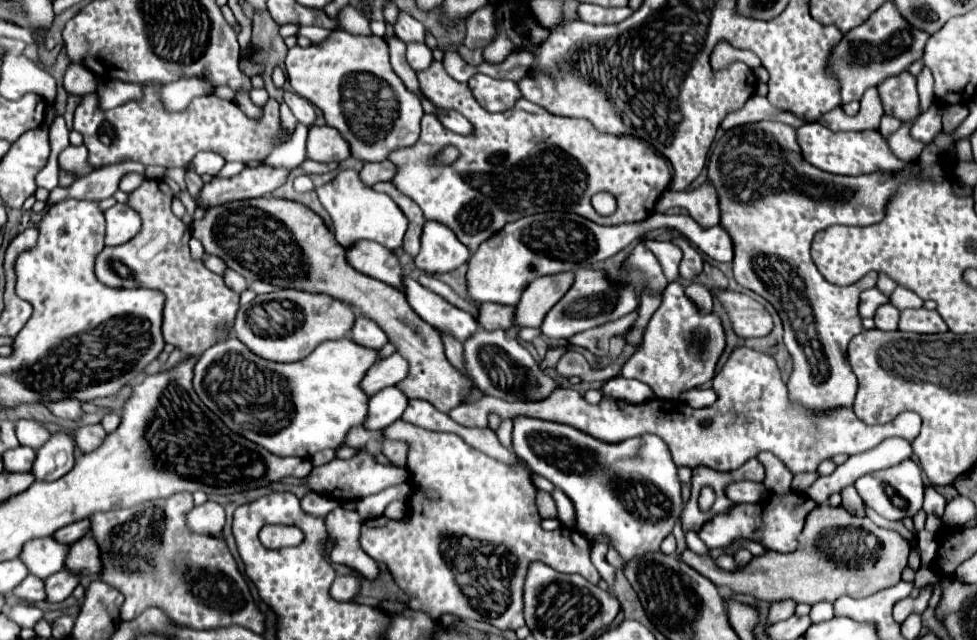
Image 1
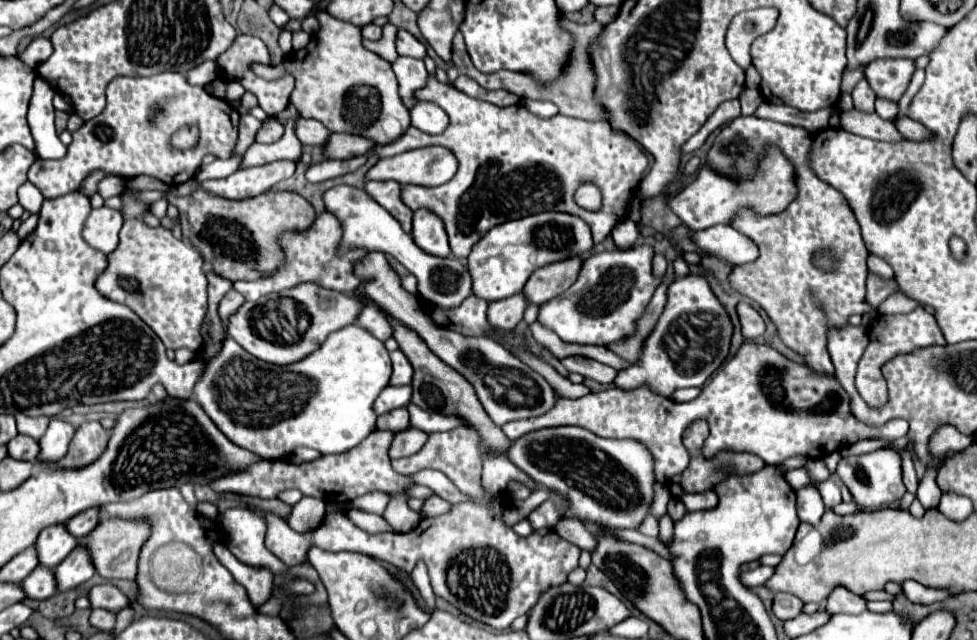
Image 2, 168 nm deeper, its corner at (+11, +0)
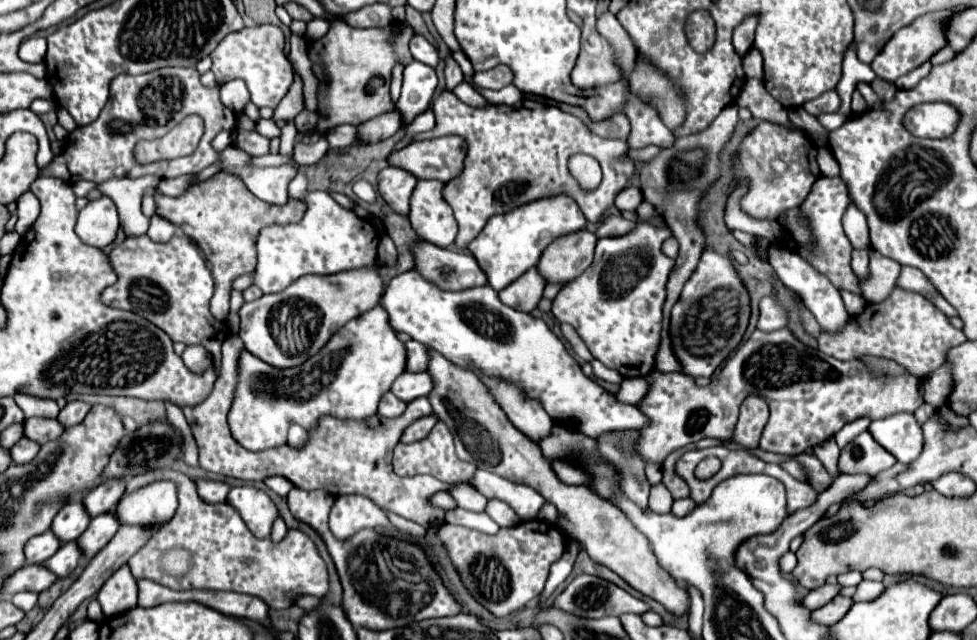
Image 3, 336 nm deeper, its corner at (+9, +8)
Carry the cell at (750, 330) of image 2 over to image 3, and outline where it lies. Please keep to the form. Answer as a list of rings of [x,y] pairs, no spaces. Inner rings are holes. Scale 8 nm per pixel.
[[[764,297],[760,301],[758,329],[760,331],[776,331],[786,325],[788,325],[788,311],[774,297]]]

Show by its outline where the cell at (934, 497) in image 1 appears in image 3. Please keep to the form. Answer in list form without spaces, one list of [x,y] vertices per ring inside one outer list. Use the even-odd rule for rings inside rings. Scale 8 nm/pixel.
[[[896,413],[894,417],[872,421],[868,431],[900,463],[914,461],[924,445],[922,427],[914,413]]]

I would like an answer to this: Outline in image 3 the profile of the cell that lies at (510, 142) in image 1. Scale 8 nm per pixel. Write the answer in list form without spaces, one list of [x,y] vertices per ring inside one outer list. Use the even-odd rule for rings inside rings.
[[[444,91],[434,99],[434,115],[436,127],[428,133],[416,135],[414,139],[460,135],[468,143],[464,171],[444,187],[444,199],[450,203],[460,227],[456,237],[456,245],[460,249],[464,249],[464,245],[482,231],[492,215],[508,213],[520,205],[562,191],[574,197],[590,223],[598,223],[634,173],[634,163],[624,159],[628,151],[626,141],[602,139],[578,117],[534,99],[528,99],[528,105],[518,103],[518,107],[488,105],[484,109],[474,109],[462,103],[454,93]],[[576,153],[586,153],[602,165],[602,183],[594,191],[584,191],[568,171],[568,159]]]

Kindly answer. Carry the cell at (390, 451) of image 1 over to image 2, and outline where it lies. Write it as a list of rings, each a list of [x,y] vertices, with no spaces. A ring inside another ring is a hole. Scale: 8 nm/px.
[[[406,429],[402,433],[396,433],[392,439],[392,445],[388,449],[388,455],[390,455],[390,459],[414,455],[416,451],[420,451],[420,447],[426,443],[426,439],[428,439],[428,435],[420,429]]]

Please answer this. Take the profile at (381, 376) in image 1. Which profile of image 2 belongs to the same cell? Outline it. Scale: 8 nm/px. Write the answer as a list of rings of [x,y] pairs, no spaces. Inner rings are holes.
[[[394,351],[390,353],[390,357],[392,357],[390,385],[408,385],[412,381],[412,365],[408,363],[402,351]]]

